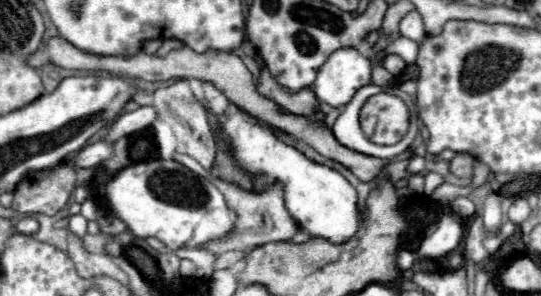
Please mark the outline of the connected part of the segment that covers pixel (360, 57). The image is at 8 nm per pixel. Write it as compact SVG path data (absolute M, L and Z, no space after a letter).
M356 48L336 50L320 68L314 82L314 94L322 104L344 106L358 88L372 82L372 62Z

